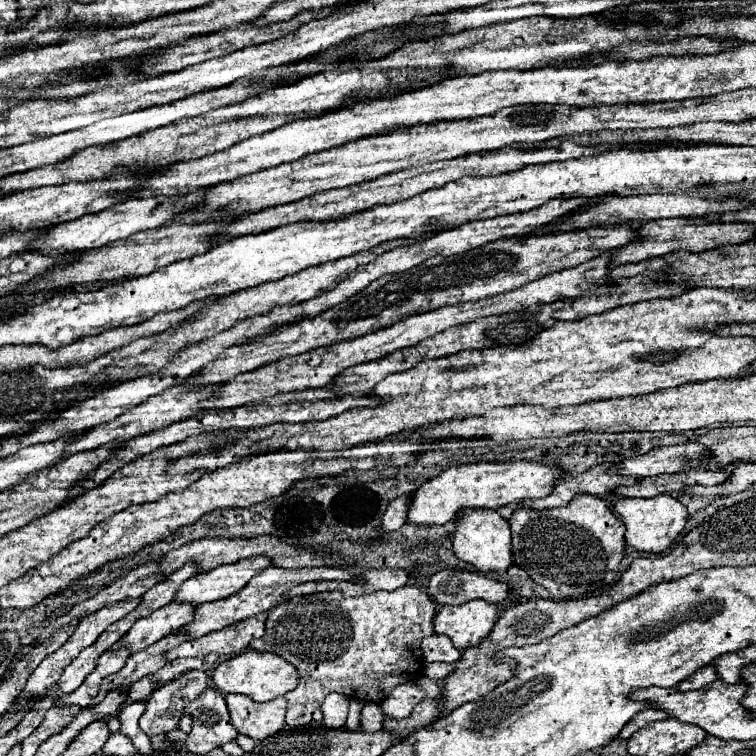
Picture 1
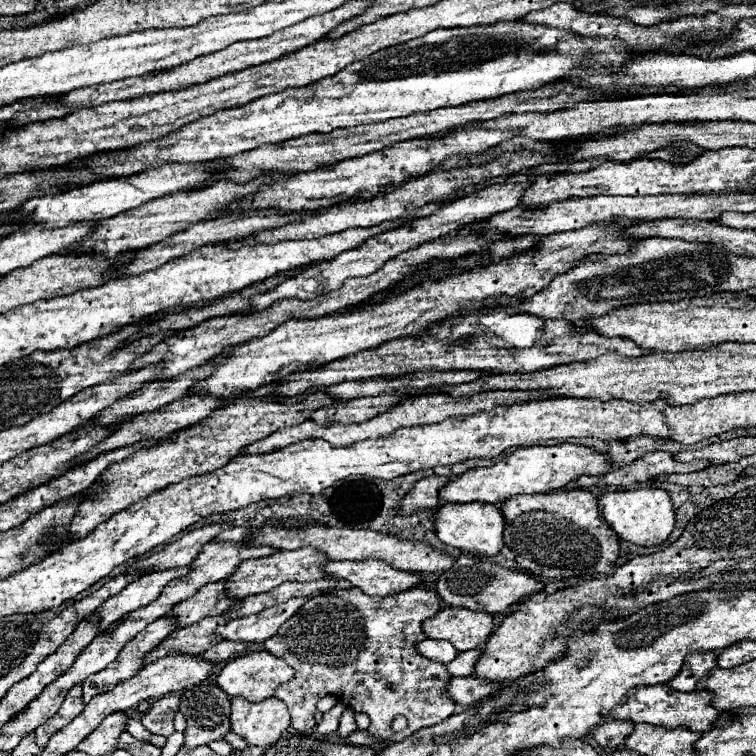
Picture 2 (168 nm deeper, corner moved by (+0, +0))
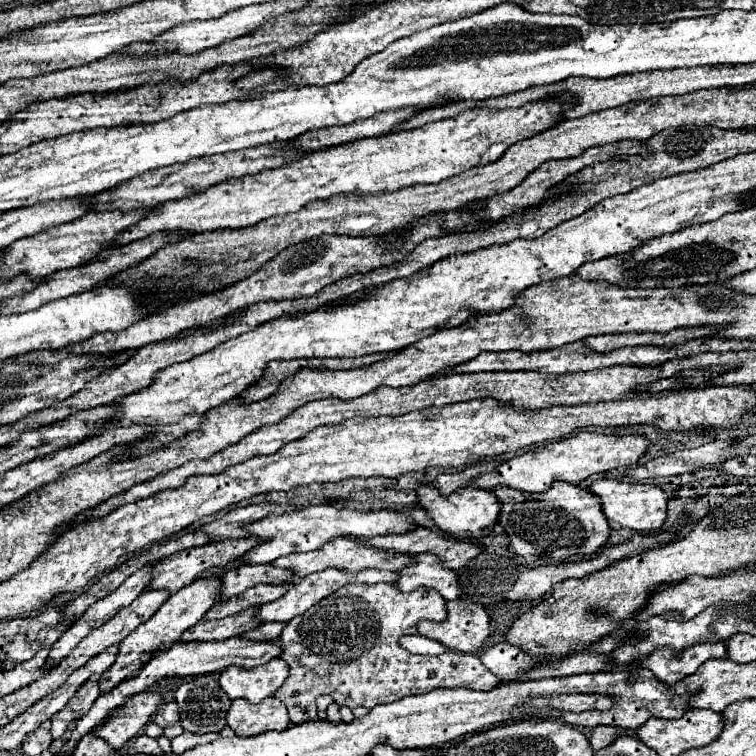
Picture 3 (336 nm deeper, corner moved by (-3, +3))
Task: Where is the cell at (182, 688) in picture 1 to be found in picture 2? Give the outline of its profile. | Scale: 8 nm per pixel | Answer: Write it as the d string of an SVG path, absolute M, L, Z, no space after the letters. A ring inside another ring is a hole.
M164 696L160 700L156 700L148 712L142 714L140 722L142 726L152 732L152 734L160 734L160 736L170 736L174 732L174 716L178 712L180 706L180 696Z

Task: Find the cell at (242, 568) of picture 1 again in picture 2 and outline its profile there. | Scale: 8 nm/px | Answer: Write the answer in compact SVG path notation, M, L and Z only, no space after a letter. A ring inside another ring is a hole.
M314 548L276 550L272 556L264 556L264 558L256 558L256 560L244 560L244 564L240 564L240 568L236 568L236 572L226 578L226 594L232 598L244 598L250 594L268 592L286 580L298 580L298 582L318 580L324 576L324 570L322 570L324 562L326 562L326 558L320 556Z

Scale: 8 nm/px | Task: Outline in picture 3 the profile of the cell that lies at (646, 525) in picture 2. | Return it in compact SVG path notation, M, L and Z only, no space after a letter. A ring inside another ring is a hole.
M595 479L591 483L589 491L601 497L605 517L611 523L617 523L621 527L629 527L635 531L657 531L657 529L661 529L661 525L665 521L667 493L663 489L659 489L657 485L627 483L627 481L615 481L615 479Z

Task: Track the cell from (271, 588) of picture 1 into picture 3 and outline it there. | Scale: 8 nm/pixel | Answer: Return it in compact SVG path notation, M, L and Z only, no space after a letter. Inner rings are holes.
M415 555L417 565L399 571L397 587L401 591L415 591L417 587L429 587L439 591L447 601L461 597L459 577L453 569L445 567L435 555Z

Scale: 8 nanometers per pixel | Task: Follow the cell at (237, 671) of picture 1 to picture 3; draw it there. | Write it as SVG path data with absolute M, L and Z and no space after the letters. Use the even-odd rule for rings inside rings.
M273 659L253 669L231 665L221 671L219 685L229 699L247 699L251 703L261 703L285 683L287 671L289 667L283 659Z

